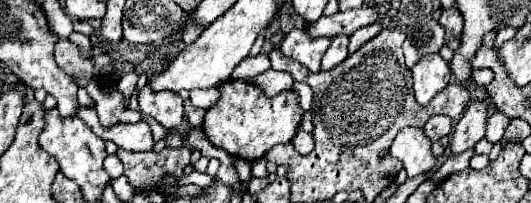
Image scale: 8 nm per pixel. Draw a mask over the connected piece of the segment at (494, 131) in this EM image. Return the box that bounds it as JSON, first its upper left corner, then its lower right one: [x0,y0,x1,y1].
[485,112,511,144]

